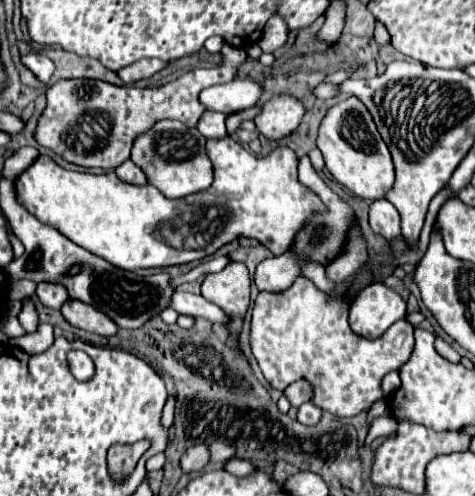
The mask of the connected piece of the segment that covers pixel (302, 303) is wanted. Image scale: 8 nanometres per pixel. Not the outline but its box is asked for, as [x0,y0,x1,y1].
[249,276,413,418]

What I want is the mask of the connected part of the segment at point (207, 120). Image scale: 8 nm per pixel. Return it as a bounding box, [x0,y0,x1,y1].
[197,110,227,138]

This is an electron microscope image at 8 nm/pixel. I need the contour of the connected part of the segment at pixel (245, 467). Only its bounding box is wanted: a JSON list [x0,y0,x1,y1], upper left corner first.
[223,458,255,476]

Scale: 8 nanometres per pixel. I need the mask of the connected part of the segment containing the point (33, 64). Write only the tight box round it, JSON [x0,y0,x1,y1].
[23,52,55,84]

